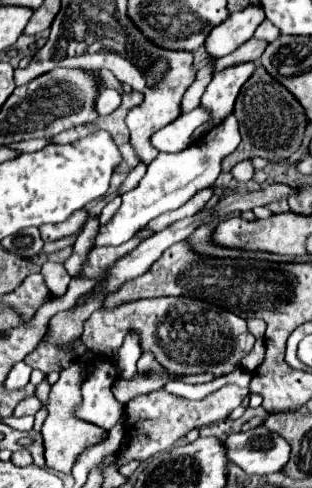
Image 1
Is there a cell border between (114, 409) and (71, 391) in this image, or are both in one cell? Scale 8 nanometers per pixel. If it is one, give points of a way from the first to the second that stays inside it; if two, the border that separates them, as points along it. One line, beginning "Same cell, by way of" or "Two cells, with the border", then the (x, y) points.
Two cells, with the border (88, 367), (88, 377), (81, 384), (83, 400), (75, 408), (74, 415), (79, 420), (90, 422), (102, 428), (106, 433)

